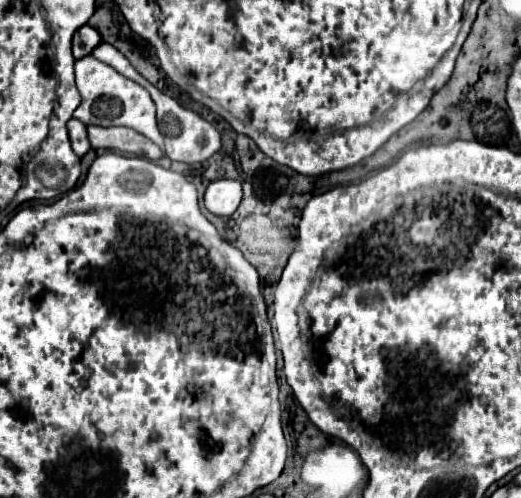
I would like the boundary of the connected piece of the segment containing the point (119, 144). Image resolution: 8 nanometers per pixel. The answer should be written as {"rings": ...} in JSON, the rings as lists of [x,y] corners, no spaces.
{"rings":[[[90,125],[88,139],[94,149],[114,149],[114,151],[124,151],[124,153],[136,153],[136,155],[152,159],[152,161],[162,157],[162,151],[156,143],[152,143],[144,135],[136,133],[134,129],[126,129],[126,127]]]}

